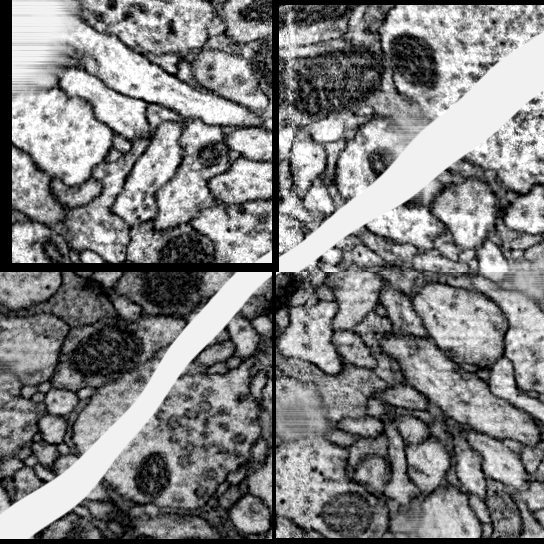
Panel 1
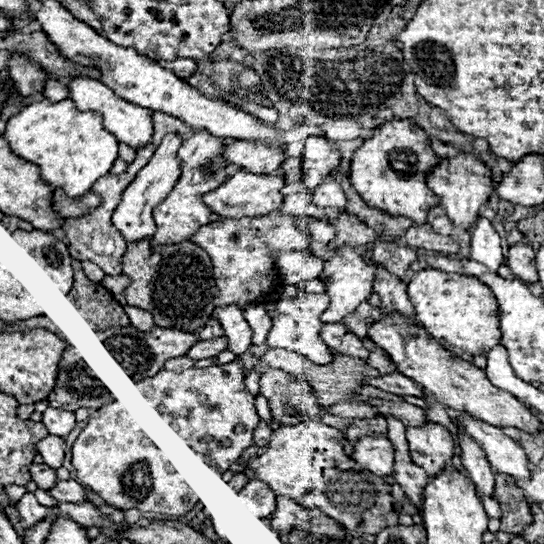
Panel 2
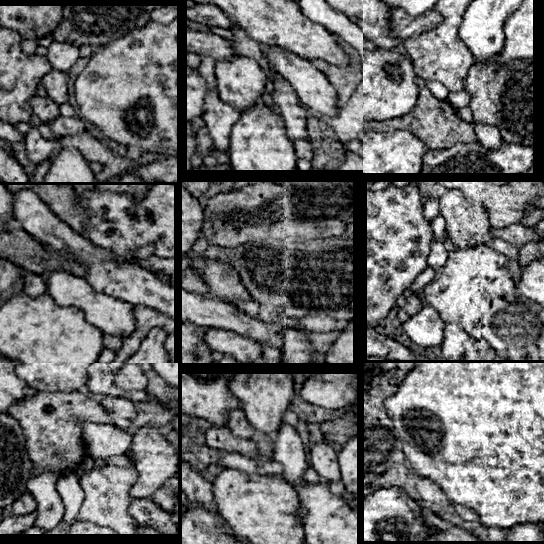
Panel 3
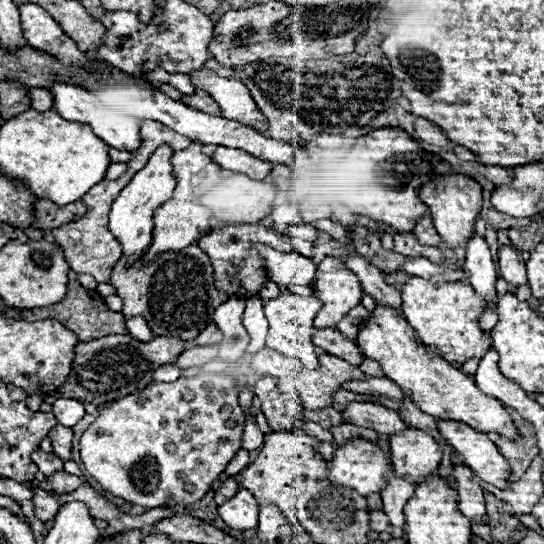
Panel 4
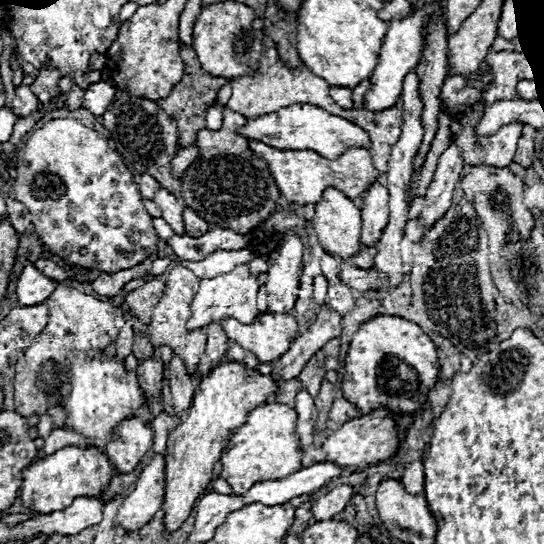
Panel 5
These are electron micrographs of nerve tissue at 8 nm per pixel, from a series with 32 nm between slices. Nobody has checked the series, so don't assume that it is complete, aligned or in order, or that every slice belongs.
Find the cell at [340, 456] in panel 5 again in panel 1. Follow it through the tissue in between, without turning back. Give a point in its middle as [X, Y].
[470, 210]

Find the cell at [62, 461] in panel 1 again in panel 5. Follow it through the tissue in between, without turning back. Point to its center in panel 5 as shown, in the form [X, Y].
[24, 102]

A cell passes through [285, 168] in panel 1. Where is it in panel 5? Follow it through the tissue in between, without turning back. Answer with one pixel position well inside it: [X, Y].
[365, 257]

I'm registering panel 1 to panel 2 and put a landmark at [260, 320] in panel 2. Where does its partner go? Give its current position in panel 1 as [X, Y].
[267, 327]

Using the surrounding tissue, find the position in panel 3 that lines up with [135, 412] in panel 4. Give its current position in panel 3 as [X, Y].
[130, 55]

